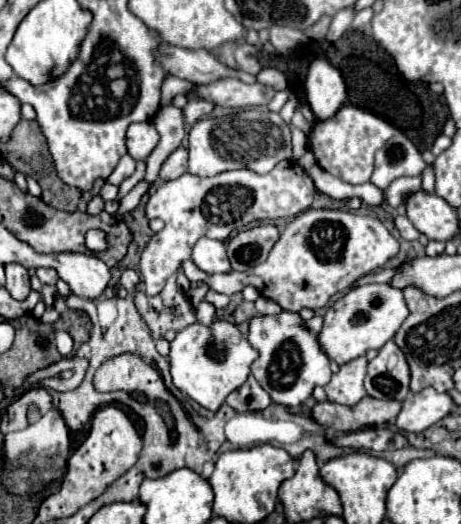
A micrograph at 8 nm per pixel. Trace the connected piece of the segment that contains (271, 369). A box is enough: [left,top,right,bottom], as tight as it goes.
[249,312,331,406]

